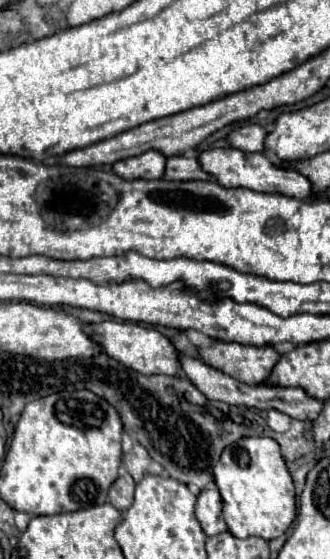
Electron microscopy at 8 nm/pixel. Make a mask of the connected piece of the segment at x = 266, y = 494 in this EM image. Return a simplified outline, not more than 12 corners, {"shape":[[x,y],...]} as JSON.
{"shape":[[274,438],[224,448],[214,480],[236,538],[282,536],[296,494]]}

